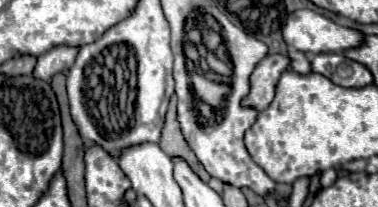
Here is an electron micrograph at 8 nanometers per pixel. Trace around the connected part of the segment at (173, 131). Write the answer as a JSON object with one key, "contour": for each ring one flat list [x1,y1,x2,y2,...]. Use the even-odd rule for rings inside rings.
{"contour":[[172,95,170,105,168,105,168,113,166,113,166,123,162,129,162,139,160,139,160,147,164,153,168,153,170,157,182,157,190,163,190,167,196,171,196,175,200,179,210,179,210,175,206,173,206,169,200,165,200,161,196,159,196,155,192,153,192,149,188,147,180,125,176,121,176,95]]}

